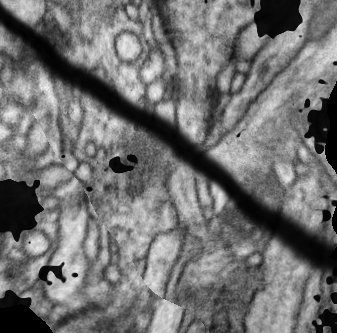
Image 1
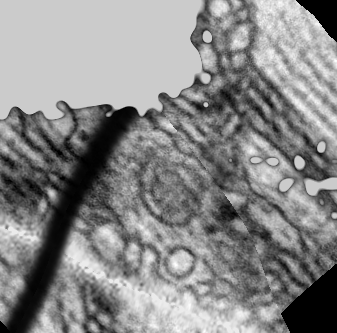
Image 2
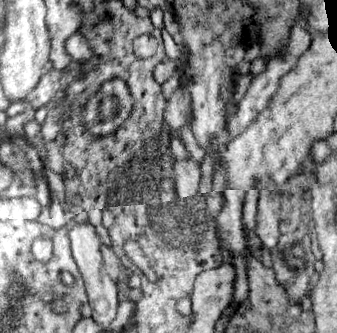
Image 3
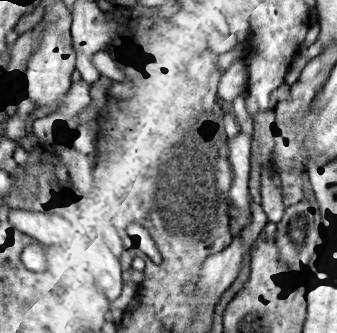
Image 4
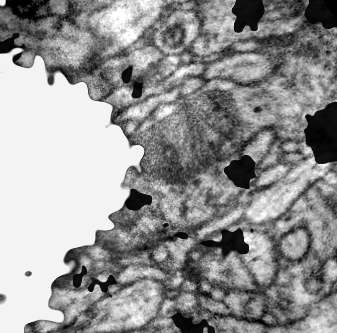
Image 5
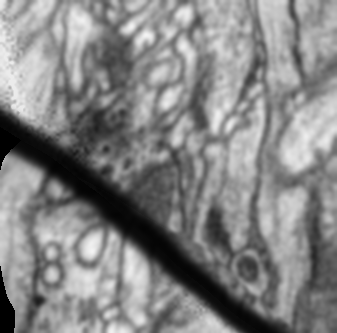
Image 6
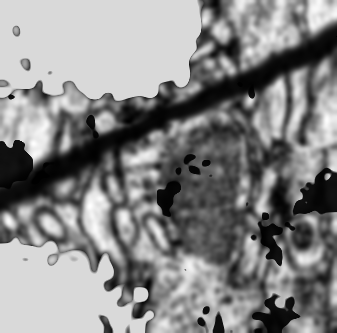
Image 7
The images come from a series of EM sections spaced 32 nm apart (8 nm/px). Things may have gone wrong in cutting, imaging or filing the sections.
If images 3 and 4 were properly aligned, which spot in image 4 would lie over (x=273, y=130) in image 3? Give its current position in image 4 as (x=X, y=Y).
(x=314, y=124)

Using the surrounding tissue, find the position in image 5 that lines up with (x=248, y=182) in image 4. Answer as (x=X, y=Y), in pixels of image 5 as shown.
(x=160, y=92)

